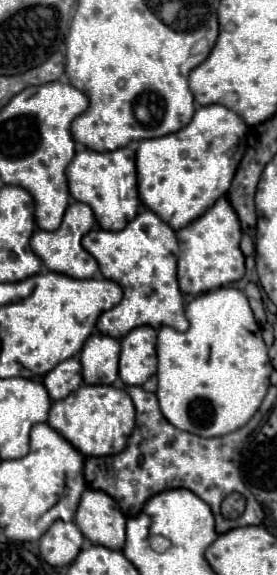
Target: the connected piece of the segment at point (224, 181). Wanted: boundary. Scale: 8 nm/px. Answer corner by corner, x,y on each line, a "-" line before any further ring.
214,104
199,107
191,123
177,133
141,141
137,147
137,177
143,205
173,229
203,215
215,199
227,193
247,148
247,133
249,126
241,117

